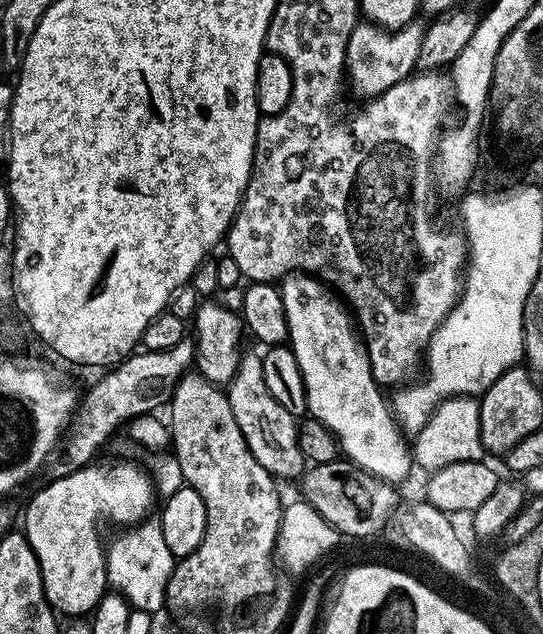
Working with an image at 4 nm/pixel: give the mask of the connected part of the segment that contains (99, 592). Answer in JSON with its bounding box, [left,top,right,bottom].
[21,463,157,617]

